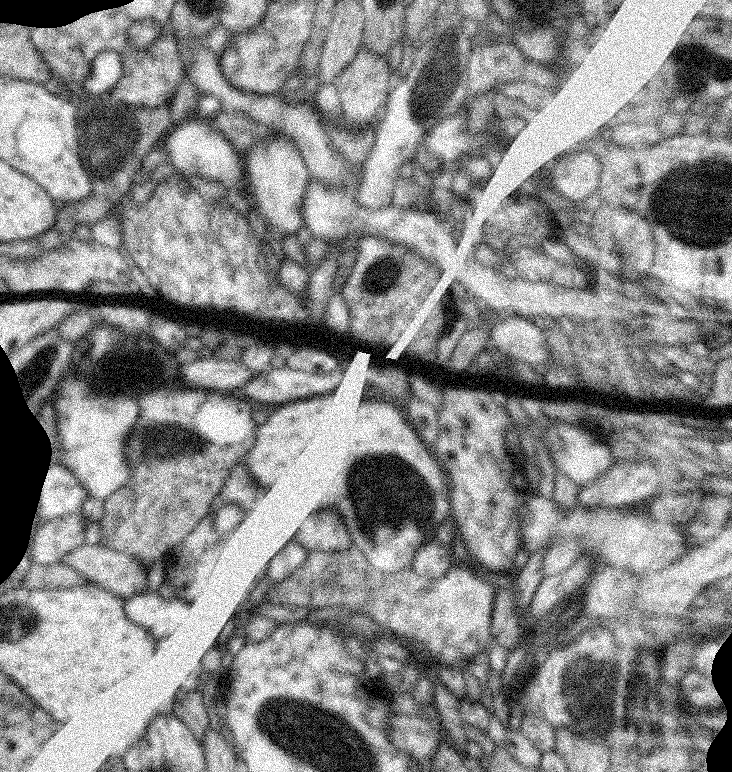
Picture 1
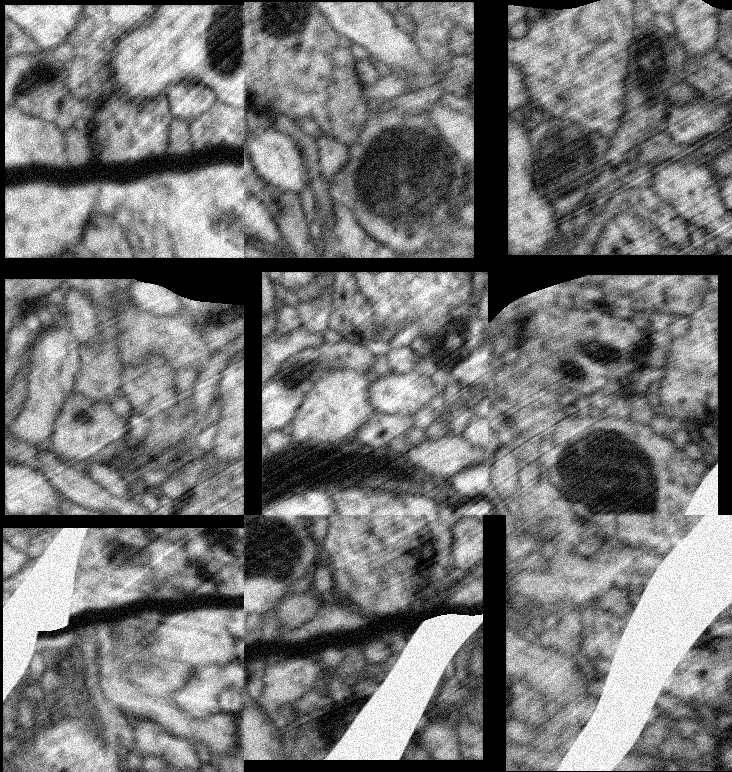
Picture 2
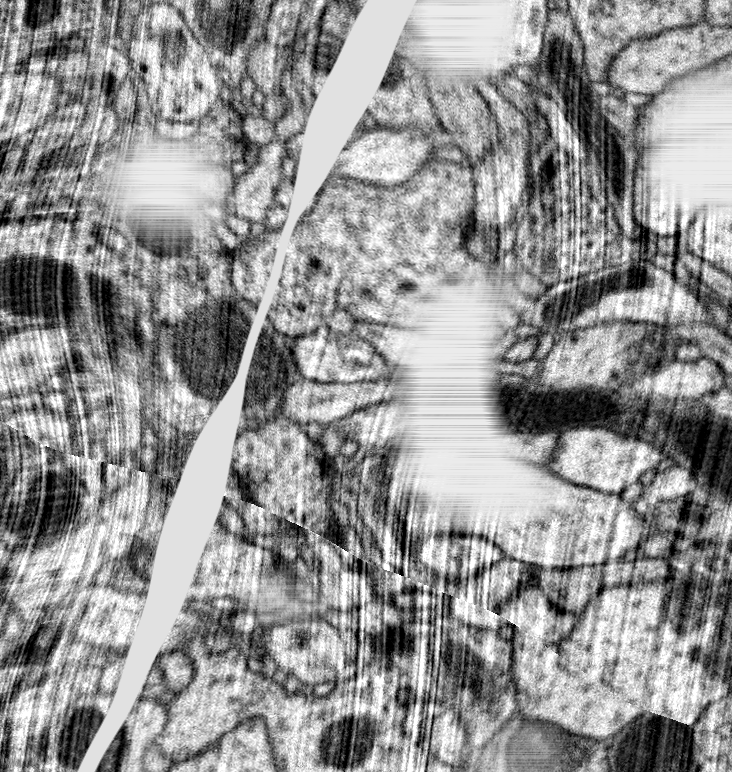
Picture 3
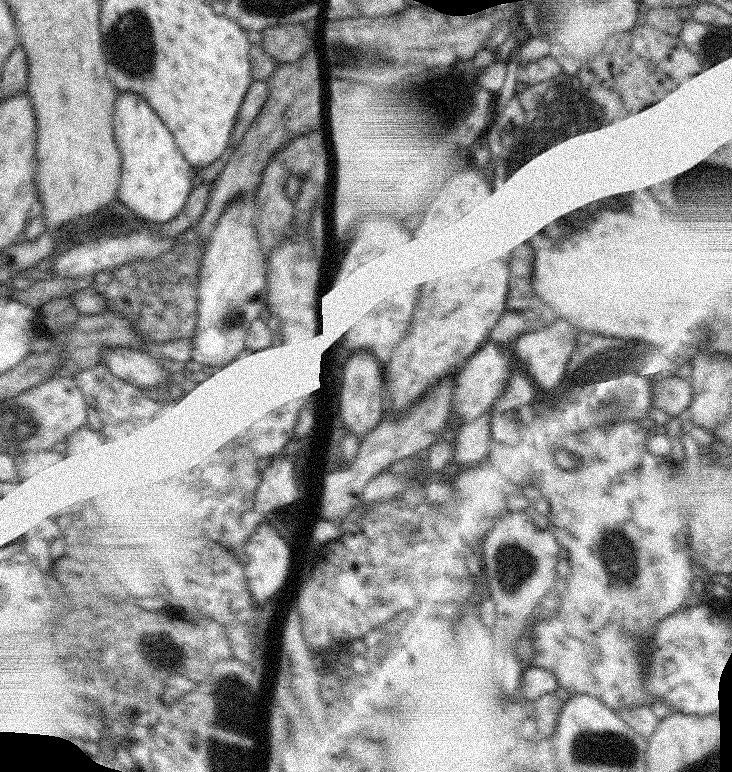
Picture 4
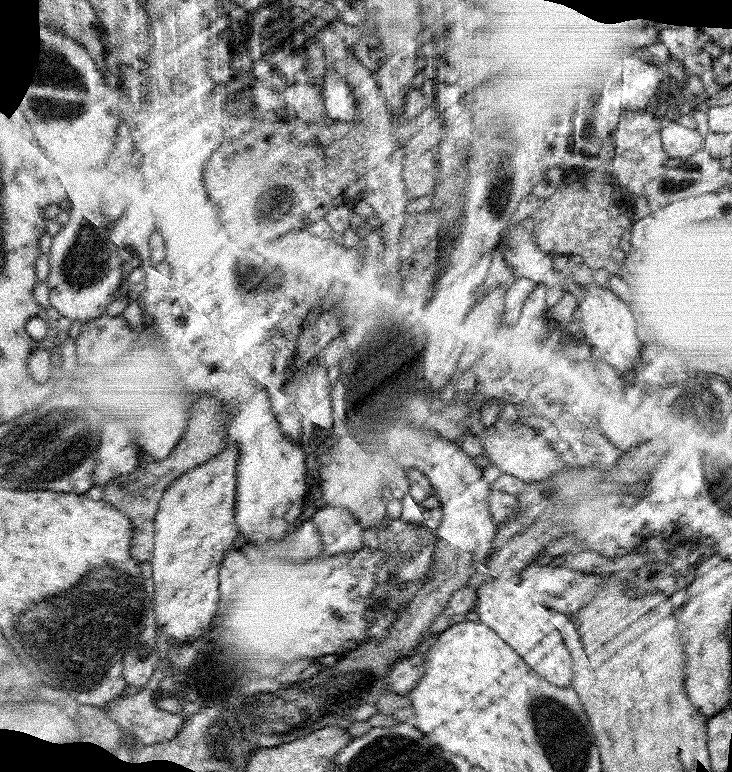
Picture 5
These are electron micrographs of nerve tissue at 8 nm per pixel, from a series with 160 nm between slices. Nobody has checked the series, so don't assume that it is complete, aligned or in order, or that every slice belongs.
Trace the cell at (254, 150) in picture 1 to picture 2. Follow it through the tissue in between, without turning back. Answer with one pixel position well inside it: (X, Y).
(22, 490)

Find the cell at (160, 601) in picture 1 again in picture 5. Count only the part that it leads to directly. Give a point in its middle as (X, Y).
(116, 457)

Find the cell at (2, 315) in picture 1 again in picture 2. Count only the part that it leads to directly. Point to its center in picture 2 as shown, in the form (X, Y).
(273, 407)

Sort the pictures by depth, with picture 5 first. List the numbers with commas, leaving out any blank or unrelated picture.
5, 4, 3, 2, 1

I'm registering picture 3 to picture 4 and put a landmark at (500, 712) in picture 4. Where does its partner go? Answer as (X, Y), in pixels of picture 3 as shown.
(115, 625)

